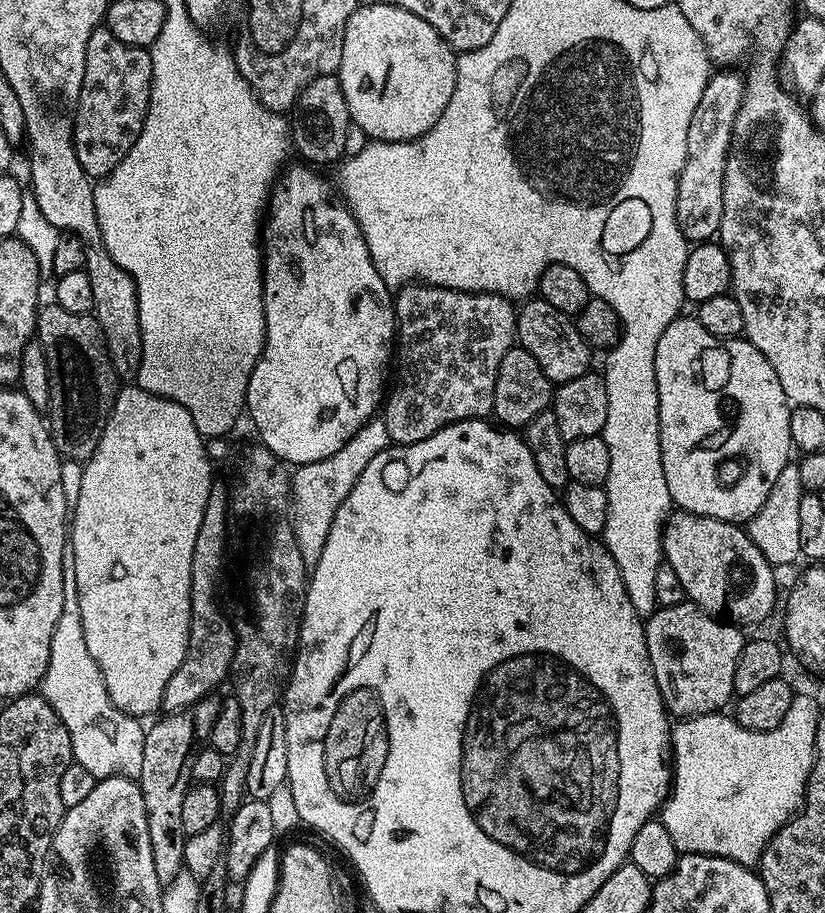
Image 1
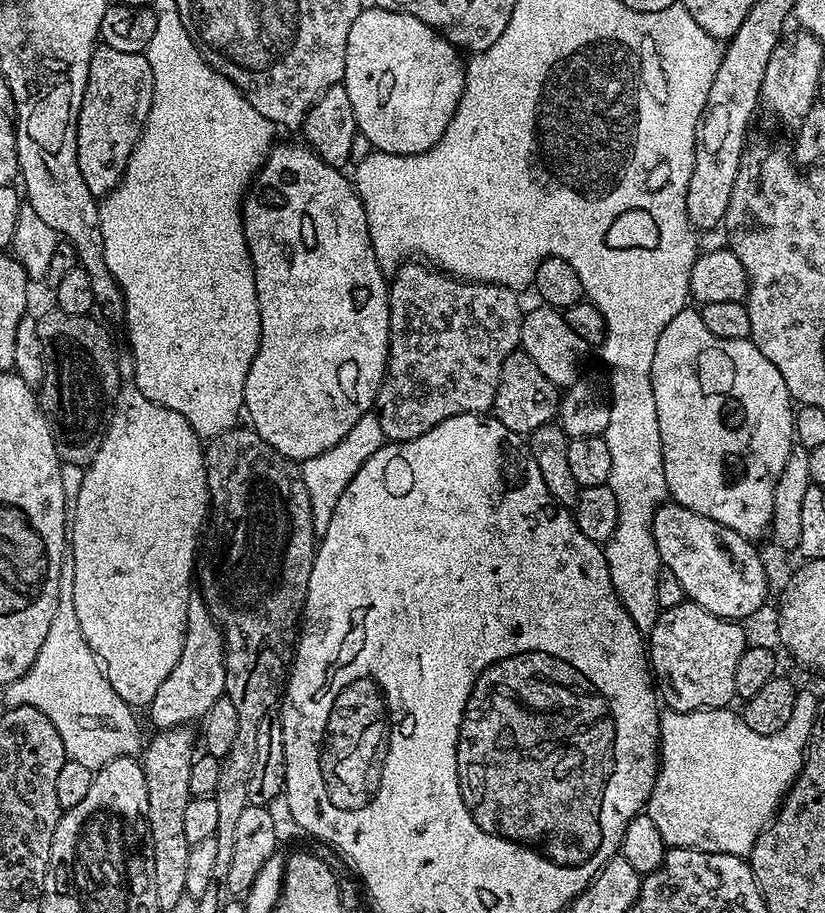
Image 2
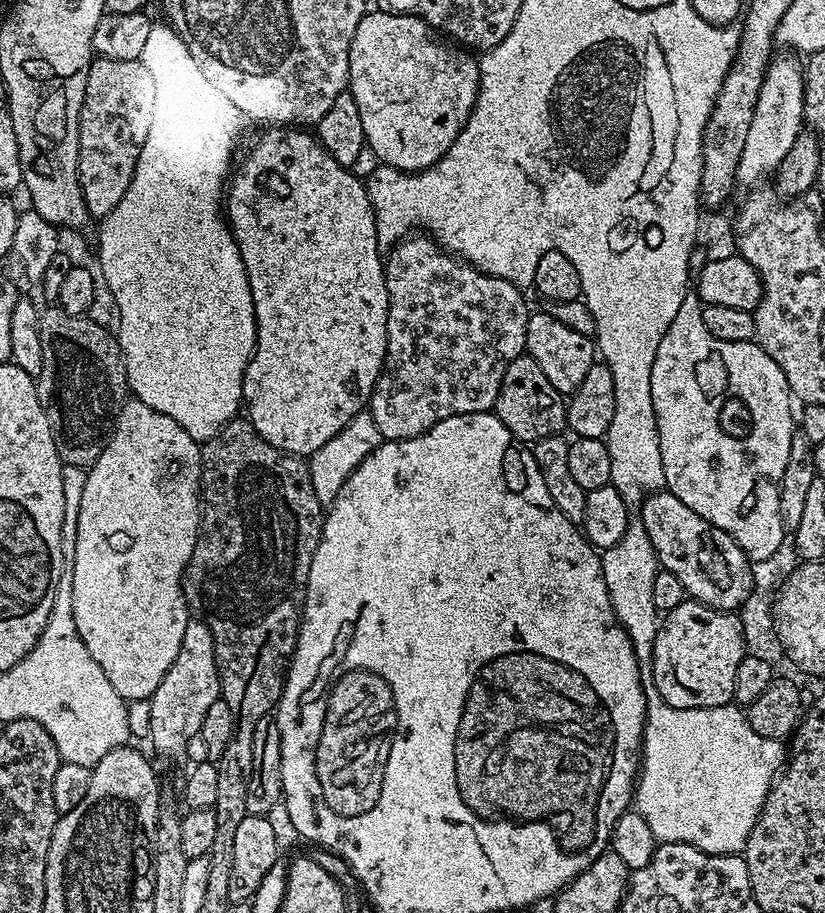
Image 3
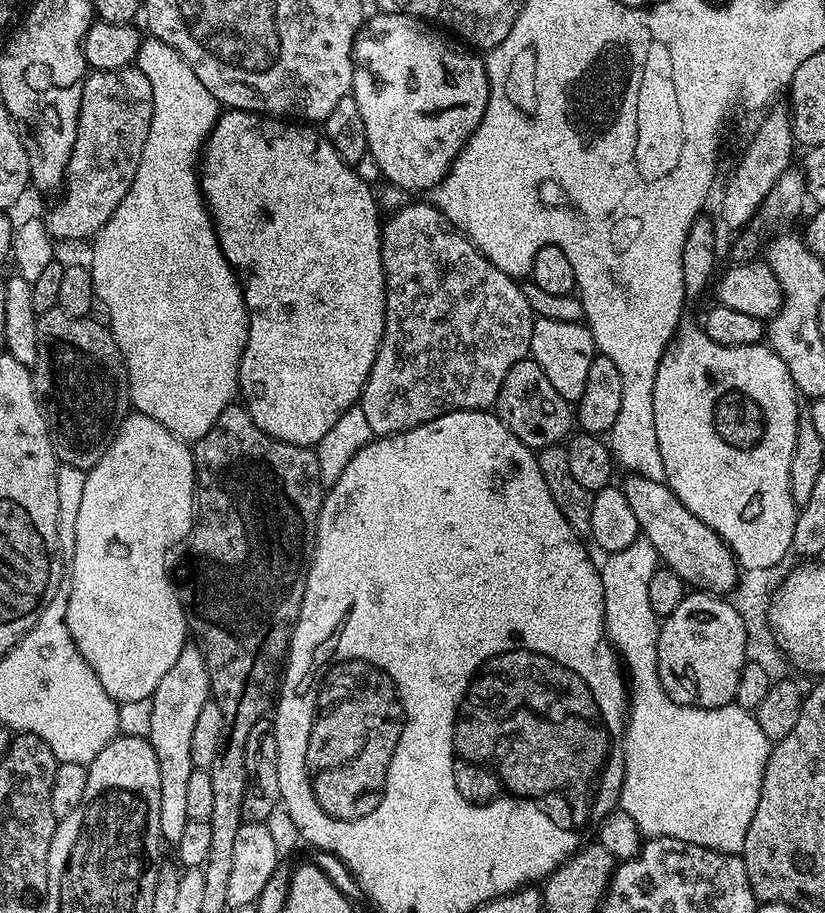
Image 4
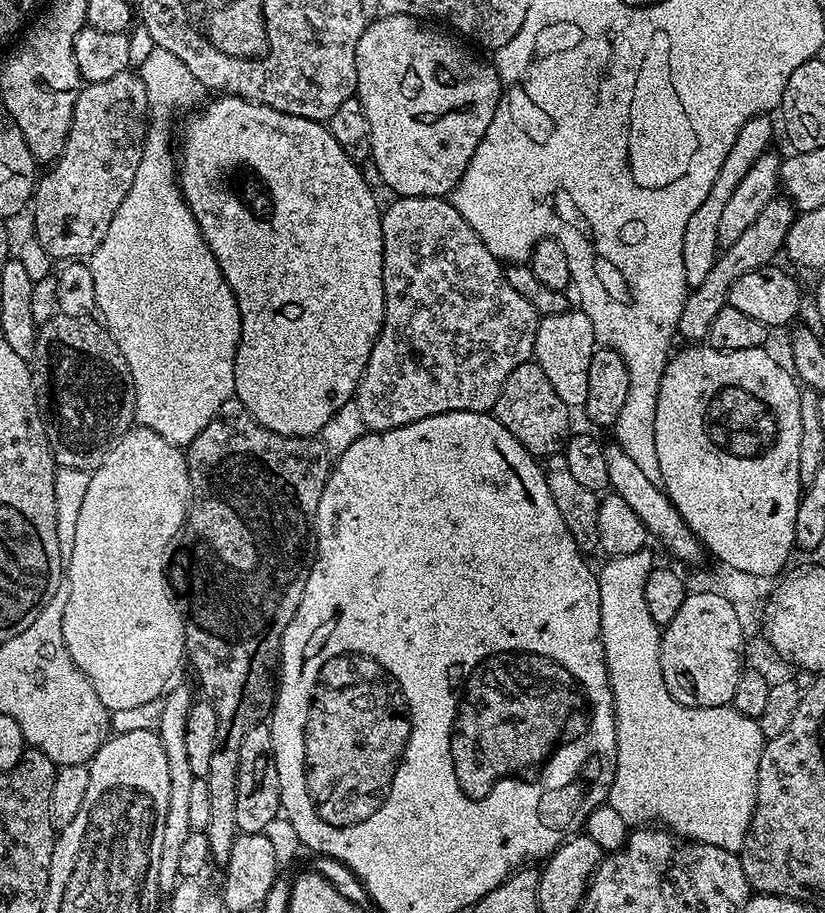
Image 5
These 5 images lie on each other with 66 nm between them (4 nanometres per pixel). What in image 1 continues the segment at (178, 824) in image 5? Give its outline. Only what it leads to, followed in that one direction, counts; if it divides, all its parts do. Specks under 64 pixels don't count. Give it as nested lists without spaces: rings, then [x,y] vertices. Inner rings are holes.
[[[213,495],[206,506],[206,514],[202,526],[198,530],[198,542],[194,542],[194,554],[192,555],[192,621],[190,622],[190,634],[188,635],[188,649],[182,658],[182,666],[166,682],[162,708],[168,714],[180,714],[193,706],[200,704],[205,698],[213,695],[212,691],[220,683],[227,681],[232,666],[232,655],[236,649],[236,636],[232,631],[229,617],[220,613],[216,606],[216,583],[220,580],[220,567],[224,564],[224,512],[226,516],[225,499],[221,495]]]

